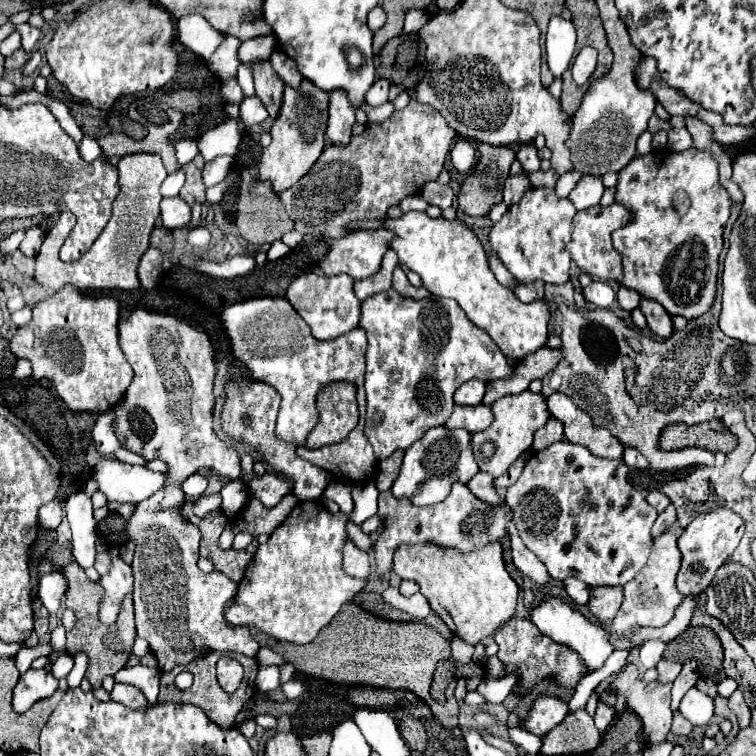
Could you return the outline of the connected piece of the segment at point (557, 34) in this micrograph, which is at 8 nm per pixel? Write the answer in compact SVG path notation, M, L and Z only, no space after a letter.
M552 17L546 35L546 55L548 67L554 77L560 77L574 57L576 47L576 31L574 25L562 17Z

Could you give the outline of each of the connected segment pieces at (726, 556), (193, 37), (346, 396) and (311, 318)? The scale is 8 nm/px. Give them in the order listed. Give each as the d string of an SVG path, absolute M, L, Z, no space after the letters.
M718 507L710 513L698 515L678 537L678 547L682 549L682 567L676 577L676 589L682 595L700 595L712 583L714 573L730 561L734 549L738 547L744 533L744 521L740 515L726 507Z
M186 15L178 21L178 41L207 61L222 43L222 33L212 29L202 15Z
M334 383L320 391L318 401L320 421L308 435L306 444L319 444L322 447L344 441L358 425L354 385Z
M306 273L298 279L294 279L286 291L286 299L292 303L292 307L298 311L298 315L310 325L312 335L320 341L336 339L360 323L360 301L354 293L354 279L350 275L318 275L318 273Z

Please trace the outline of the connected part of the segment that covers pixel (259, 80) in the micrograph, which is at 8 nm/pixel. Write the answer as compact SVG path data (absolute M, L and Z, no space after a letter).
M270 61L252 63L250 69L252 69L252 77L254 77L254 87L258 91L258 99L264 103L268 115L274 119L282 105L284 81L276 75Z

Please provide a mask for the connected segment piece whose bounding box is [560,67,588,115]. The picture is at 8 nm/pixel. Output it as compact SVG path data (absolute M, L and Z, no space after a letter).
M568 67L568 71L562 75L562 79L564 79L562 97L560 97L562 109L564 109L568 115L574 115L576 109L578 109L578 105L580 105L580 101L582 101L582 97L584 97L584 93L586 93L586 89L588 89L588 85L576 85L574 79L572 79L570 67Z

